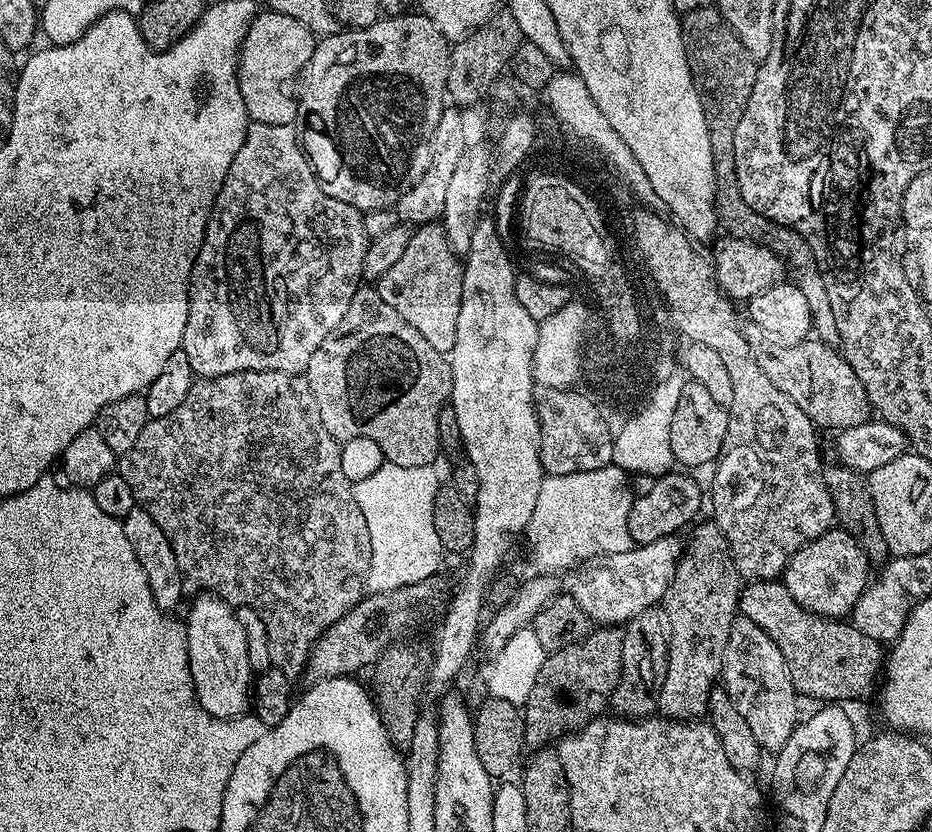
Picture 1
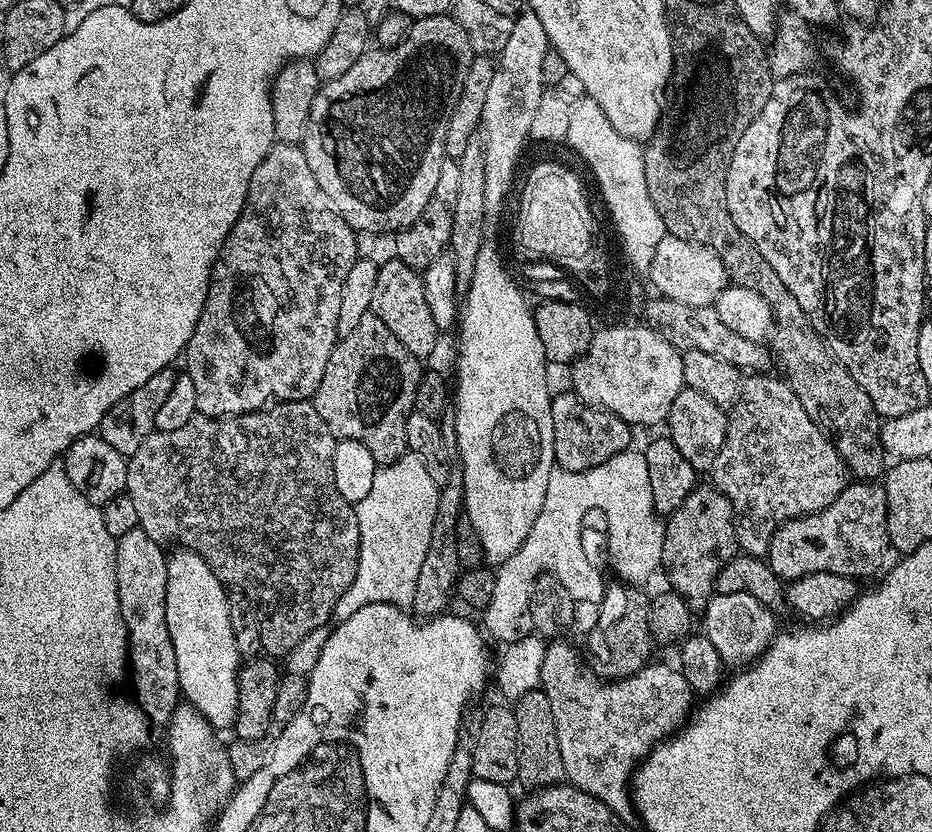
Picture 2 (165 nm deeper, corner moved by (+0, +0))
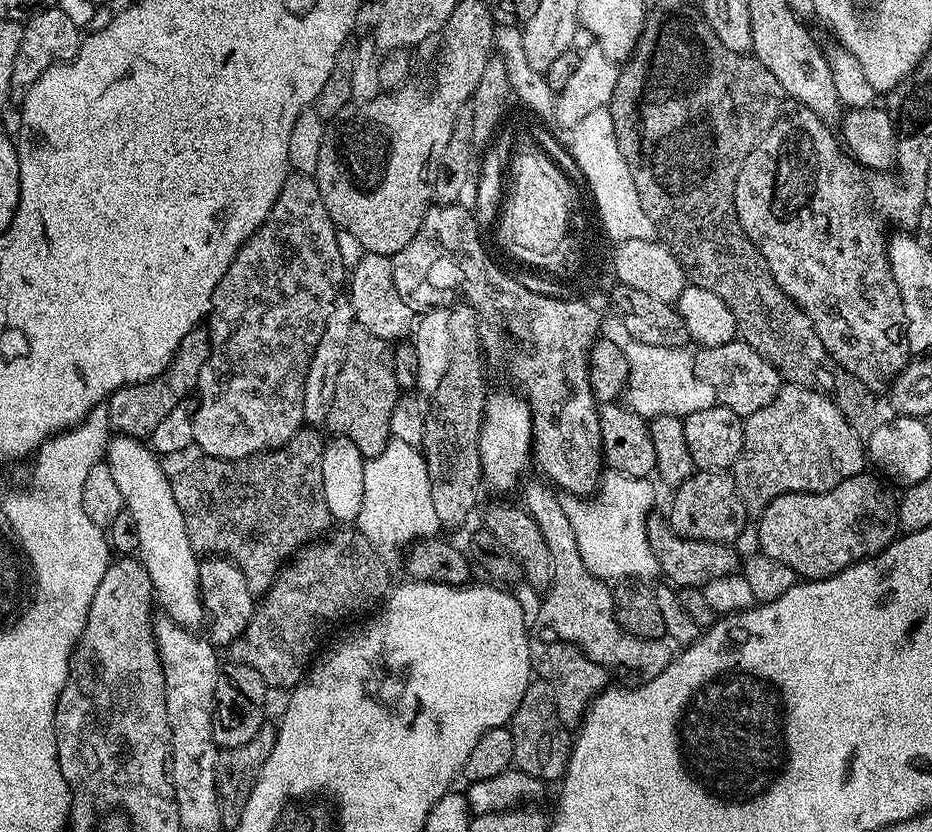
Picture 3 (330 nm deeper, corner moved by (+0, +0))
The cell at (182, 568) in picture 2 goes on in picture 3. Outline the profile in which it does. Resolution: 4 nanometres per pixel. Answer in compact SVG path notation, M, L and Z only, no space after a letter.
M116 434L109 439L106 463L122 493L126 511L138 525L136 552L152 583L155 601L165 607L165 615L184 628L199 629L199 624L201 627L206 620L198 582L200 560L192 549L182 510L178 510L178 502L174 502L174 490L170 490L161 457L147 443L127 434Z

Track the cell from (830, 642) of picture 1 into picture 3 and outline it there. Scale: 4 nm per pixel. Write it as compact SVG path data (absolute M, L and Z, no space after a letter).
M652 514L648 517L648 536L650 546L657 556L659 571L668 580L669 585L677 589L699 588L705 584L714 582L714 578L733 575L741 567L741 553L736 553L731 543L718 540L691 540L685 536L679 536L672 531L667 519L663 515Z

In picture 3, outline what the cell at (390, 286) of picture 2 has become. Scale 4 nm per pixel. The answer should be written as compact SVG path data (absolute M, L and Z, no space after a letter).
M365 252L355 268L351 269L346 295L352 307L353 321L370 334L389 342L403 341L409 335L414 324L414 312L412 316L408 309L411 308L409 301L402 299L394 286L392 261L389 257Z

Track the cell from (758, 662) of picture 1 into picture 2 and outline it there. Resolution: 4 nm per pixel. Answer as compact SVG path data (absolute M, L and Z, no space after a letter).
M716 592L703 605L704 611L704 628L702 635L710 638L710 642L714 642L714 650L718 650L718 654L724 659L725 665L731 666L733 669L740 670L758 660L760 655L768 647L772 645L772 639L778 635L778 627L776 628L777 613L771 612L762 602L758 602L758 598L754 598L745 592Z

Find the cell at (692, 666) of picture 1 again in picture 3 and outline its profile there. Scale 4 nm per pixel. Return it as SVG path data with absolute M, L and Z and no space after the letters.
M728 470L693 471L692 476L676 487L671 496L672 509L666 512L666 519L672 531L691 540L736 542L744 532L744 523L750 520L750 513L745 510L742 498L738 494L738 486Z

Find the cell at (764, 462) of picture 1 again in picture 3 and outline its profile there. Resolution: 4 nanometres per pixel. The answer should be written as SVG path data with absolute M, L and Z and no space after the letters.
M785 383L770 406L754 410L754 414L744 420L742 454L738 454L730 471L745 510L750 514L759 514L767 504L782 494L834 490L834 486L838 486L846 478L861 475L865 471L864 464L866 465L865 441L852 429L850 422L846 422L836 403L817 389Z

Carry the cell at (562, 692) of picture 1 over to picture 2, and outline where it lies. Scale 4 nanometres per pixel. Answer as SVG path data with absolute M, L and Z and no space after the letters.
M609 583L595 609L596 621L588 632L589 658L587 656L586 660L591 671L607 681L633 676L653 659L654 641L648 621L650 596L639 590L635 583Z

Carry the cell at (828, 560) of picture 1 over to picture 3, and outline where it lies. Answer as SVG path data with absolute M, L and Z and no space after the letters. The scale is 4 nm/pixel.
M868 475L846 478L829 492L791 492L774 498L758 516L760 525L756 528L756 536L760 539L759 551L774 558L774 562L782 562L782 566L790 566L797 577L825 580L860 560L886 550L901 531L898 500Z

